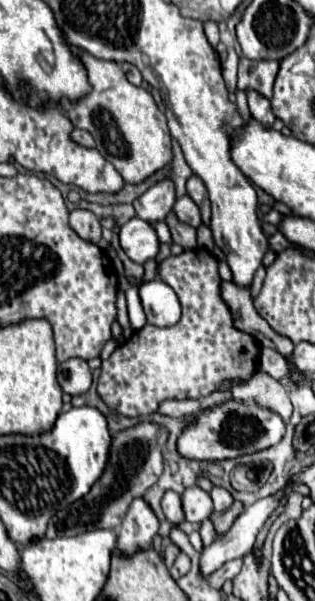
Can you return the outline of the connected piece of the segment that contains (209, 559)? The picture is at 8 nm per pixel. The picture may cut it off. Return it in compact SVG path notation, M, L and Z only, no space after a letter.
M280 494L262 498L252 506L244 508L244 512L234 520L232 528L222 538L216 538L208 548L202 550L202 558L200 558L202 574L208 576L208 572L214 572L224 562L246 556L252 550L260 528L274 512L278 500L280 500Z

